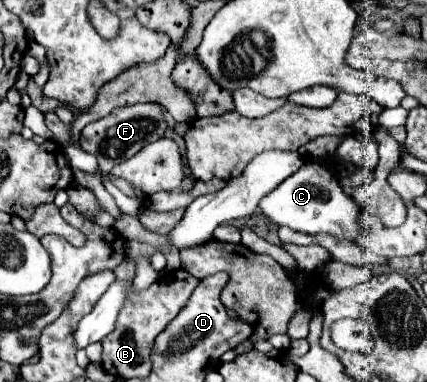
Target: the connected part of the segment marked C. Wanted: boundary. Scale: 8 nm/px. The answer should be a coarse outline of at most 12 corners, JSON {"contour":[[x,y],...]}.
{"contour":[[311,158],[261,200],[295,232],[357,242],[361,210]]}

